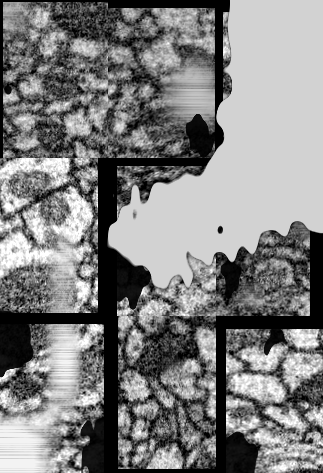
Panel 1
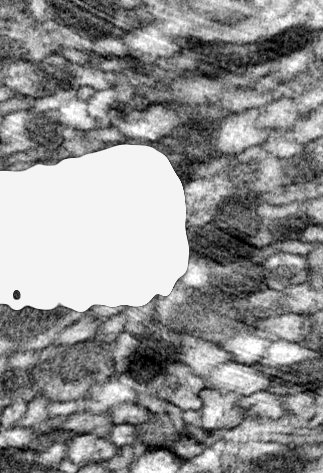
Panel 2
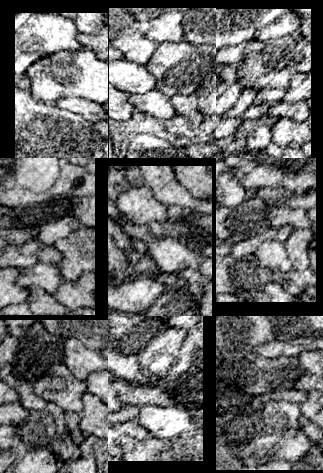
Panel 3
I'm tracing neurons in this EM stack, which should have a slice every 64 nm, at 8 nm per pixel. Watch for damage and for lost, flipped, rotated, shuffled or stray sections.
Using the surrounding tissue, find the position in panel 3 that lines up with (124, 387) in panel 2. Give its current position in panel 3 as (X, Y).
(11, 389)

